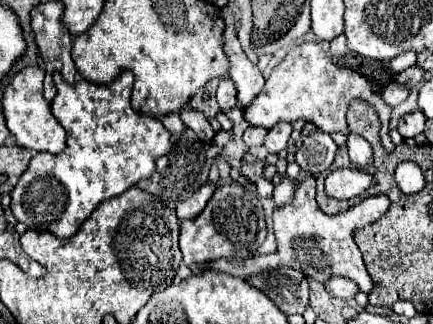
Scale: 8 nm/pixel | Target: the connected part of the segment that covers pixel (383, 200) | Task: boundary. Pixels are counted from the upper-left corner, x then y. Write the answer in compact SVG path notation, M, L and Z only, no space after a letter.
M311 176L297 186L295 196L289 204L283 204L283 206L275 208L275 212L273 212L273 228L277 234L277 252L275 254L251 256L247 260L213 260L209 264L203 264L201 268L225 272L225 274L239 276L239 278L249 278L253 274L259 274L261 270L271 270L277 266L291 266L291 268L301 270L305 276L315 278L317 282L325 282L325 280L329 280L329 276L335 276L335 274L347 276L347 278L355 280L357 286L365 294L369 294L373 290L373 280L367 274L361 252L359 252L351 232L357 228L363 228L365 224L379 220L387 210L389 210L389 198L381 194L381 196L365 198L363 202L349 208L347 212L341 212L337 216L327 216L317 206L315 178Z

